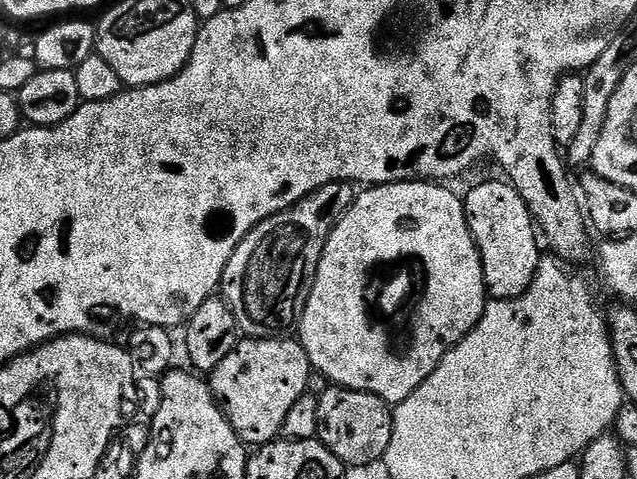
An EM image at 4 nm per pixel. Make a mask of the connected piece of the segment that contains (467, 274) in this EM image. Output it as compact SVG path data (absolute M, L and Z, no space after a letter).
M412 180L364 189L356 197L355 203L341 216L339 223L332 228L303 316L297 323L297 338L303 344L303 351L309 356L312 367L325 375L331 384L344 386L347 390L364 390L389 404L404 402L431 375L433 368L441 364L443 357L475 327L477 320L481 320L483 309L489 301L481 256L463 211L463 198L443 186L446 185L436 184L431 180Z

